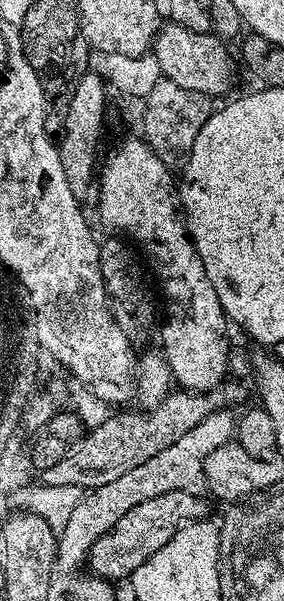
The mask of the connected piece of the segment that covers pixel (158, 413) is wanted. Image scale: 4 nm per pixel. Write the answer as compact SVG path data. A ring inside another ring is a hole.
M225 380L208 391L174 390L167 393L157 406L142 412L120 412L92 427L77 444L66 452L62 459L50 468L41 471L43 485L52 487L78 487L81 490L96 489L118 480L146 460L170 448L181 436L216 411L236 408L248 396L241 381Z

